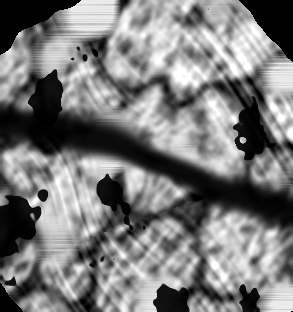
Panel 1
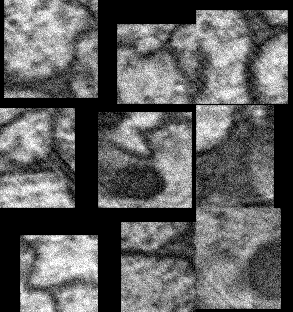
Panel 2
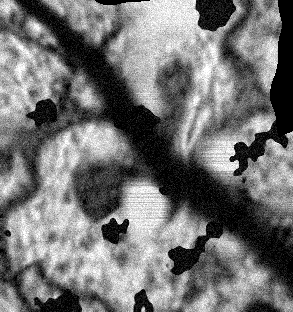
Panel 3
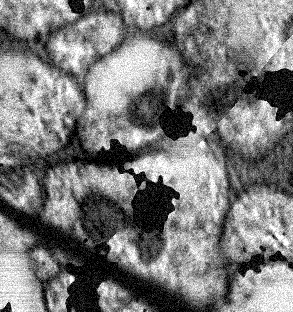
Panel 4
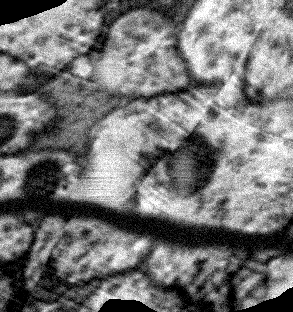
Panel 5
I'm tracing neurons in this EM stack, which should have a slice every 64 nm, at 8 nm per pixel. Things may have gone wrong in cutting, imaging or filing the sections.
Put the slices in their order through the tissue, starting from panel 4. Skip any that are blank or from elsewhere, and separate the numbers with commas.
4, 3, 2, 5, 1

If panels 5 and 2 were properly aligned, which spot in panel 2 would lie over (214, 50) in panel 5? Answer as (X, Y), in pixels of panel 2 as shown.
(27, 311)

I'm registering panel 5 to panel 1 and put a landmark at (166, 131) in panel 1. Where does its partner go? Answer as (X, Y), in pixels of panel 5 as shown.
(229, 121)

